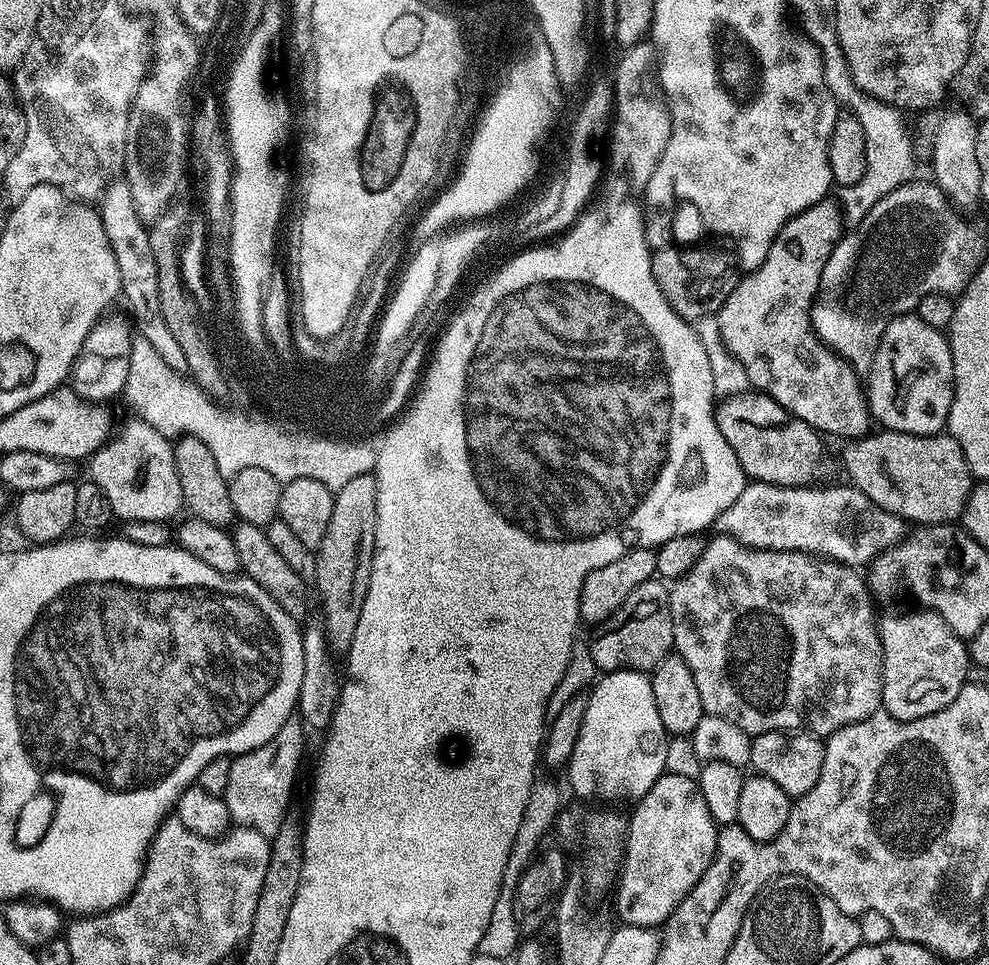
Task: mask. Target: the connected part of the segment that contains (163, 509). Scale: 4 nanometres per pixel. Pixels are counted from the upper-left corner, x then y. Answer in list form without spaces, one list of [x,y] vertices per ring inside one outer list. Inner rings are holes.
[[[134,418],[130,421],[124,429],[121,430],[120,436],[119,432],[113,435],[109,439],[107,444],[102,445],[93,456],[90,457],[90,465],[92,464],[92,472],[90,472],[90,479],[94,481],[98,486],[102,486],[102,494],[106,494],[106,499],[110,501],[110,506],[112,507],[112,515],[117,521],[127,522],[130,520],[137,520],[138,522],[158,522],[159,520],[168,522],[173,518],[171,516],[179,517],[182,512],[182,505],[184,499],[182,498],[182,486],[178,486],[178,470],[174,466],[174,454],[172,453],[173,441],[165,437],[158,430],[154,429],[147,423],[147,421],[141,418]]]

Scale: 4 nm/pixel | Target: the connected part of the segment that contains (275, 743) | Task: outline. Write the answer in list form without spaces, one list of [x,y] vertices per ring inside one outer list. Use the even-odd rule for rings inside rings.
[[[294,714],[262,746],[235,757],[230,766],[230,782],[226,785],[223,797],[233,821],[241,828],[249,828],[266,837],[274,837],[281,829],[282,818],[293,803],[292,787],[300,772],[300,759],[306,753],[305,725],[299,715]]]

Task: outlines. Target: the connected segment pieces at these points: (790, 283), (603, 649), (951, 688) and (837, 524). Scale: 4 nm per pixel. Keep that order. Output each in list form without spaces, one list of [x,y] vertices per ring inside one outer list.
[[[825,198],[802,210],[802,214],[782,226],[766,254],[766,262],[737,279],[730,298],[726,298],[715,317],[726,350],[742,364],[748,383],[755,391],[764,393],[818,433],[845,436],[843,439],[851,442],[869,435],[874,424],[865,385],[856,369],[827,348],[812,328],[812,303],[816,301],[816,291],[820,288],[820,275],[826,266],[826,258],[830,258],[845,231],[844,214],[835,199]]]
[[[653,578],[642,582],[618,606],[618,610],[609,620],[604,620],[595,629],[592,640],[587,641],[590,654],[601,673],[642,672],[651,673],[673,651],[674,630],[667,583]]]
[[[915,610],[905,616],[888,616],[879,621],[884,655],[882,708],[899,720],[926,718],[954,702],[969,683],[970,657],[967,643],[946,626],[937,612]]]
[[[757,482],[745,483],[742,494],[738,494],[738,498],[734,498],[734,502],[730,502],[730,506],[726,506],[726,510],[722,510],[722,514],[716,519],[714,525],[715,531],[719,533],[719,535],[728,536],[731,540],[737,540],[739,544],[745,544],[747,548],[778,550],[779,552],[806,552],[825,560],[836,560],[839,564],[847,564],[849,566],[867,566],[871,564],[873,558],[878,555],[879,552],[896,543],[897,540],[905,535],[905,521],[901,520],[899,516],[882,510],[882,506],[872,504],[870,498],[866,498],[866,494],[862,494],[857,488],[851,486],[845,486],[845,488],[814,487],[815,486],[788,487],[786,485],[763,484]]]

